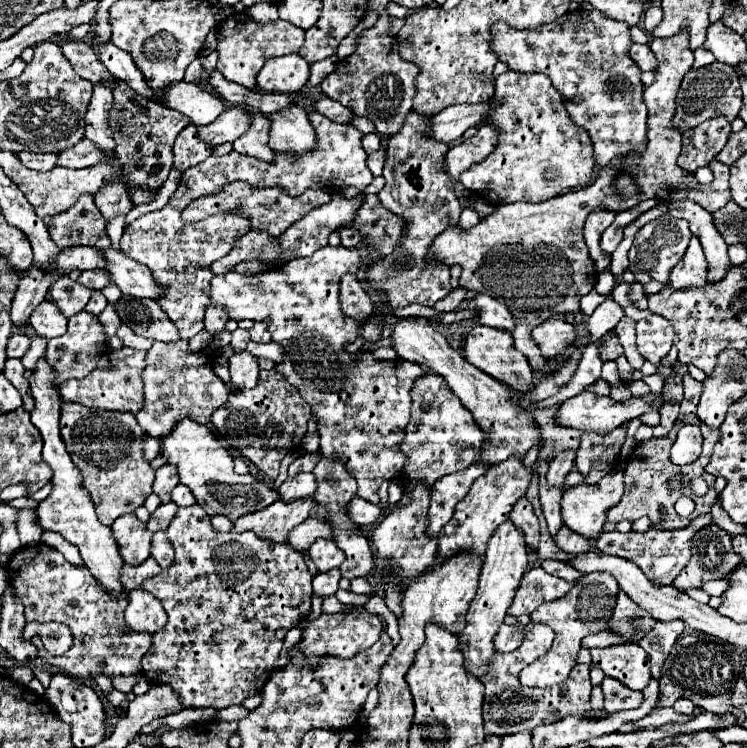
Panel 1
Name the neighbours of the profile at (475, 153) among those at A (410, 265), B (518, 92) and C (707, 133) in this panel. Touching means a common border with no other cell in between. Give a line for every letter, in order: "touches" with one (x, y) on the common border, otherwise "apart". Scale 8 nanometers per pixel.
A: touches (444, 164)
B: touches (489, 154)
C: apart

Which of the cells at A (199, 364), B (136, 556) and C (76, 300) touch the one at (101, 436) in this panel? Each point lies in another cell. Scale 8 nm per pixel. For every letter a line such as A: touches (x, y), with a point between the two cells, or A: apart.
A: touches (140, 425)
B: touches (121, 515)
C: apart

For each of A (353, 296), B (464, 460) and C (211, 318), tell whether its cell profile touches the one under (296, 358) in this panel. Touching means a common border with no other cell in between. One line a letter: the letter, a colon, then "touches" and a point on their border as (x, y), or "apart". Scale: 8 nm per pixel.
A: touches (339, 300)
B: touches (406, 425)
C: touches (223, 307)

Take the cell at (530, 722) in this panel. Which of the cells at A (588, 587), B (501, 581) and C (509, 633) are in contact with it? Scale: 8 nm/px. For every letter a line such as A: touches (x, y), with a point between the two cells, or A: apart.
A: touches (539, 657)
B: touches (487, 665)
C: touches (516, 647)

